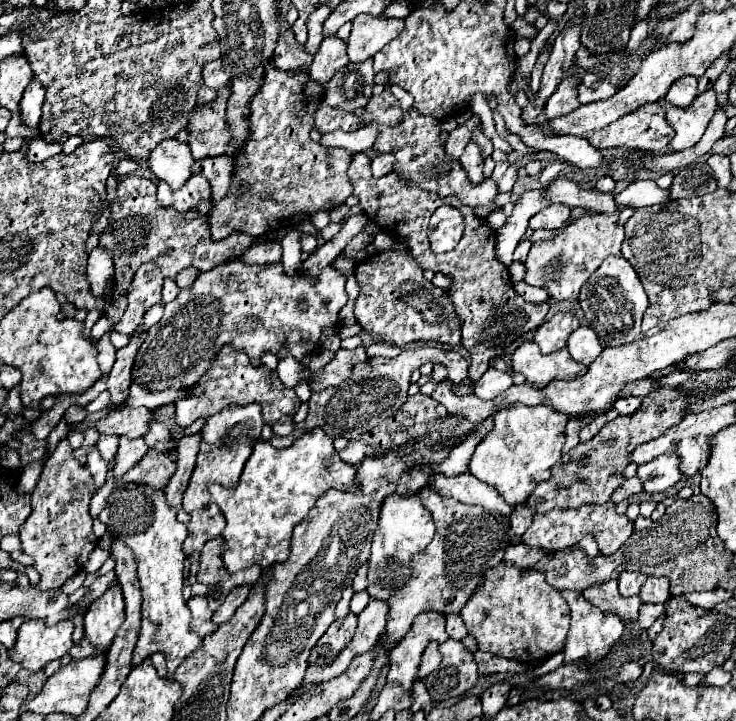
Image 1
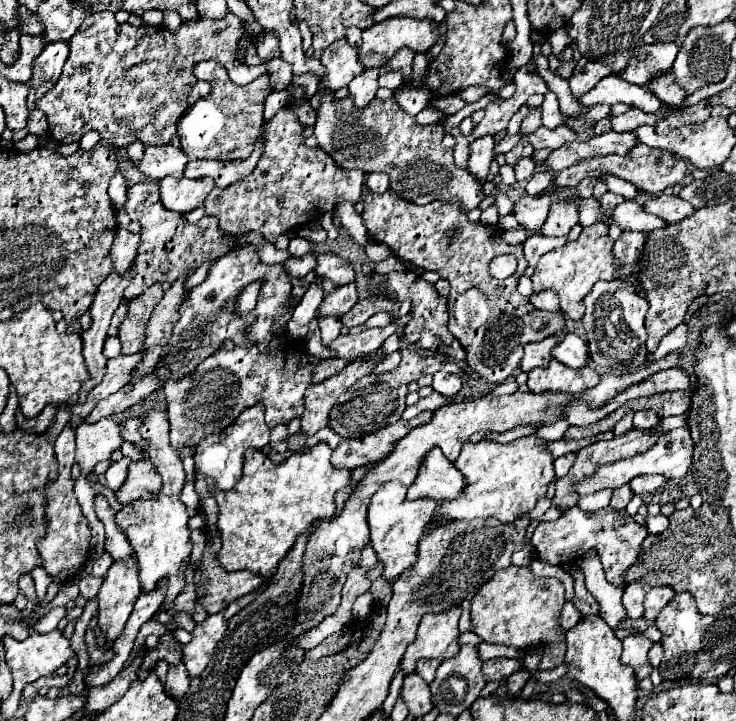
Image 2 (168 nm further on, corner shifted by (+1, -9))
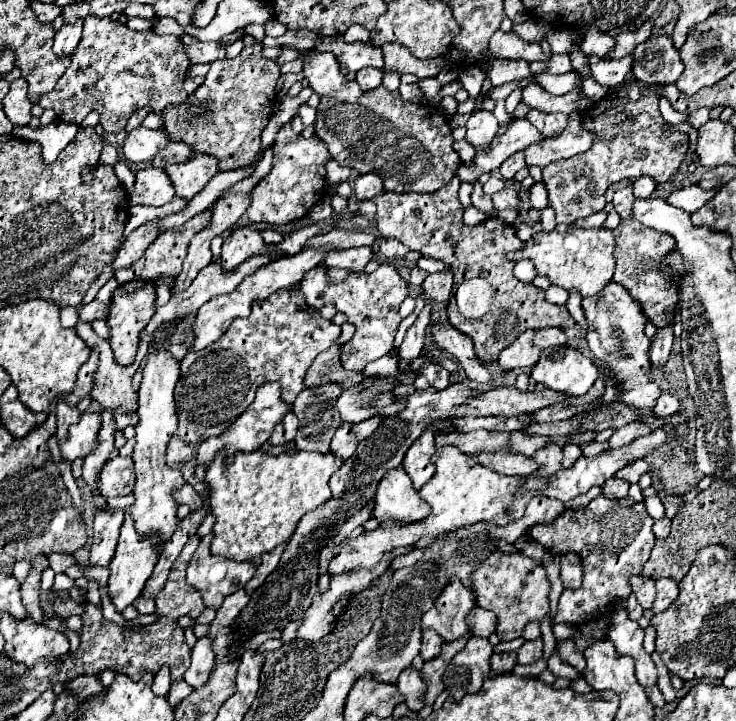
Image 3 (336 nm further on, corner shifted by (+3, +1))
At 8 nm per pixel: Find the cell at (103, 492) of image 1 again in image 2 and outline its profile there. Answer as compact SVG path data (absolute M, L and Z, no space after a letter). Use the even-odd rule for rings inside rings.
M122 457L120 461L112 463L112 465L110 465L110 469L108 469L108 471L106 471L106 475L104 475L104 485L106 485L108 489L116 491L116 489L124 483L124 479L126 479L128 465L130 465L130 459L128 459L128 457Z

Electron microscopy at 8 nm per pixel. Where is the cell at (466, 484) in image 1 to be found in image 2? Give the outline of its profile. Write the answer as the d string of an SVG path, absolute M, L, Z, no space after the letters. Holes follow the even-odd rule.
M434 447L430 455L422 461L418 477L408 487L408 499L454 499L464 489L464 477L456 471L456 467Z

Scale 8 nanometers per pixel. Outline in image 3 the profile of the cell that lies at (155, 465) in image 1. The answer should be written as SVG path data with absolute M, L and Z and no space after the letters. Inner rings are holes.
M114 457L106 461L106 465L100 471L100 493L106 499L132 493L136 481L132 465L132 457Z

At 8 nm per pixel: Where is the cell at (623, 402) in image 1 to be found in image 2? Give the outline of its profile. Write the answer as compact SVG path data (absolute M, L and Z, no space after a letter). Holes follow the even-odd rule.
M638 411L634 413L634 427L636 429L652 429L660 423L660 417L654 411Z

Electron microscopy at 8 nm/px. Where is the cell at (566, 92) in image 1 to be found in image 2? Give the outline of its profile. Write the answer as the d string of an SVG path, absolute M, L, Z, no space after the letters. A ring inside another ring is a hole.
M582 57L576 67L574 67L574 73L569 79L570 89L575 99L579 99L582 93L586 93L588 89L592 89L600 79L604 79L606 75L612 75L614 71L606 65L600 65L598 61L594 59L586 59Z

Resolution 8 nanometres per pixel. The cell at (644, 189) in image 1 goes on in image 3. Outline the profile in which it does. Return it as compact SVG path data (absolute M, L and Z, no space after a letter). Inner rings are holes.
M690 185L690 187L682 187L682 189L672 191L666 197L666 201L672 203L674 207L680 207L686 213L694 213L704 203L708 203L712 197L714 197L714 191L706 191L706 189L700 189L698 185Z

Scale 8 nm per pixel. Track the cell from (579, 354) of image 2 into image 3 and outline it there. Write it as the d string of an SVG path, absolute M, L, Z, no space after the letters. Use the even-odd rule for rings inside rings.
M550 327L550 329L540 329L534 337L536 341L536 347L540 349L546 349L546 347L552 347L552 345L566 345L568 337L564 333L564 329L560 327Z

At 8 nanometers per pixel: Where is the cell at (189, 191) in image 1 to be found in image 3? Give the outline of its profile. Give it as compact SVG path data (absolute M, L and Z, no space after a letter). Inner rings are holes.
M198 153L186 163L166 165L164 171L176 189L176 197L190 201L218 173L218 159L212 155Z

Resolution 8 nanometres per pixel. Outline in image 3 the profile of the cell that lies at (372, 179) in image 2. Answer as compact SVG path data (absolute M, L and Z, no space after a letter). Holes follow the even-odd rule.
M364 173L356 179L356 185L354 185L356 199L372 199L382 191L384 191L382 179L376 173Z

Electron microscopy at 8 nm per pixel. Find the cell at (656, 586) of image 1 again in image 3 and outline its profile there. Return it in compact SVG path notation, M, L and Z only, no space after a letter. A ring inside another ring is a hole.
M660 579L656 581L656 601L652 605L654 613L660 613L668 609L668 605L678 597L678 583L672 579Z

